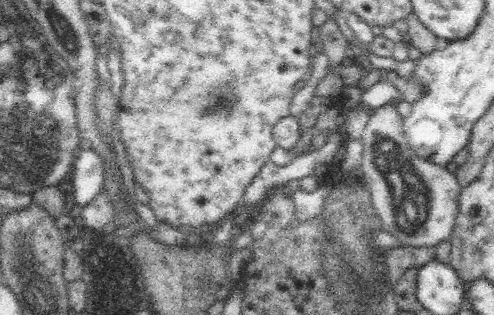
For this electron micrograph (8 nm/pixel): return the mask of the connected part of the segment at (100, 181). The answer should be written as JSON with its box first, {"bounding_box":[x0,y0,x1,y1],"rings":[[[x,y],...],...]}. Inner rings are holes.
{"bounding_box":[69,148,105,207],"rings":[[[83,148],[78,151],[69,176],[72,180],[76,205],[86,207],[104,188],[105,165],[101,156],[90,149]]]}

